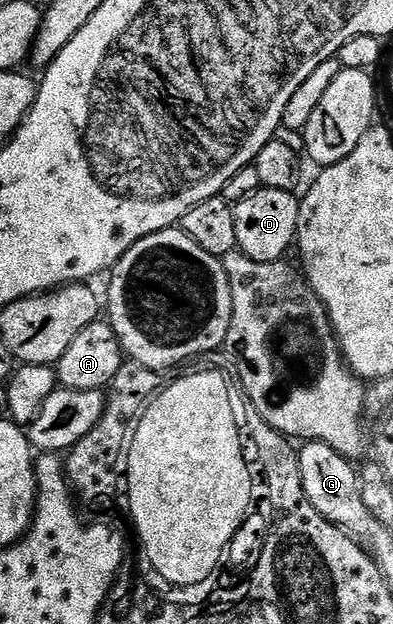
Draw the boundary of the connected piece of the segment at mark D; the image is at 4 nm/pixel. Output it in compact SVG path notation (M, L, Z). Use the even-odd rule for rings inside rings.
M261 186L253 195L235 203L232 212L236 246L246 257L263 263L278 263L287 256L284 254L288 250L293 250L300 212L300 199L293 192Z

